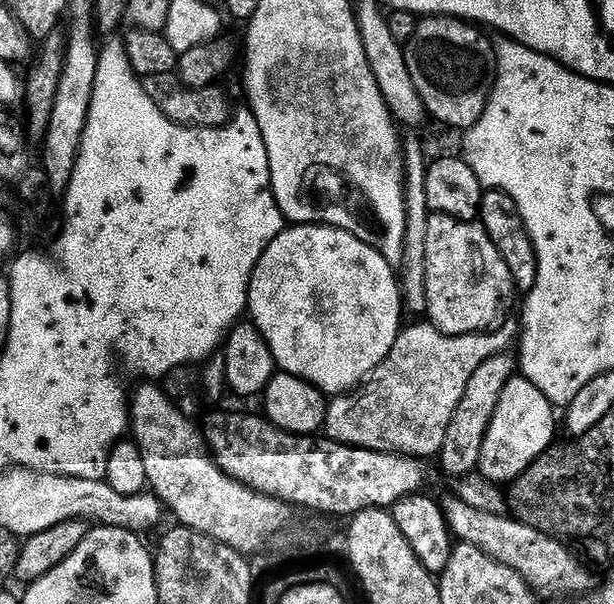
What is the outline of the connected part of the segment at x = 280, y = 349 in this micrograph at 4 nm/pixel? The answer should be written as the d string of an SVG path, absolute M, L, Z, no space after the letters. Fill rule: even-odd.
M322 224L288 225L271 241L269 248L265 248L265 252L251 277L251 287L247 293L247 310L249 311L249 318L251 314L250 321L259 327L264 340L269 344L276 367L284 374L292 374L298 378L303 378L306 382L312 382L328 396L346 394L370 378L371 373L383 363L385 356L389 356L389 352L399 335L401 323L404 321L404 319L402 320L403 314L405 315L404 296L401 293L401 282L397 277L396 267L390 266L385 260L385 256L381 256L381 252L377 252L349 231Z

